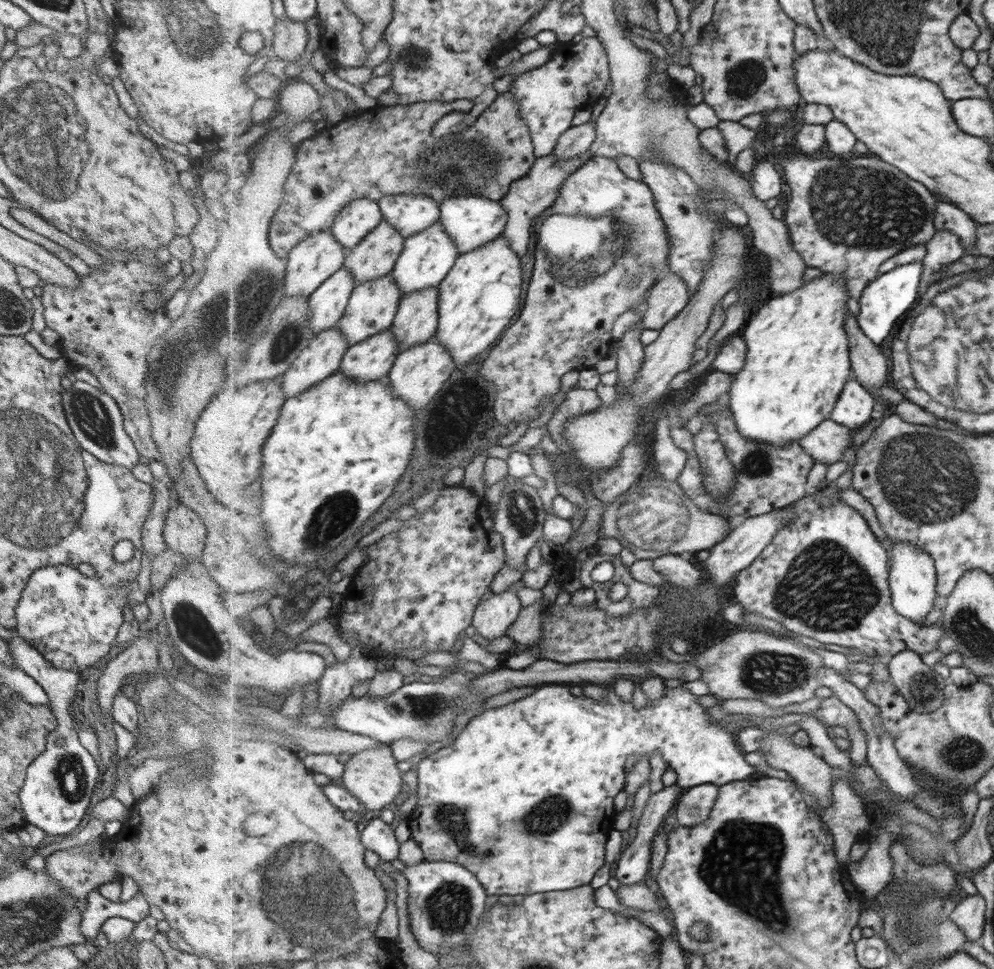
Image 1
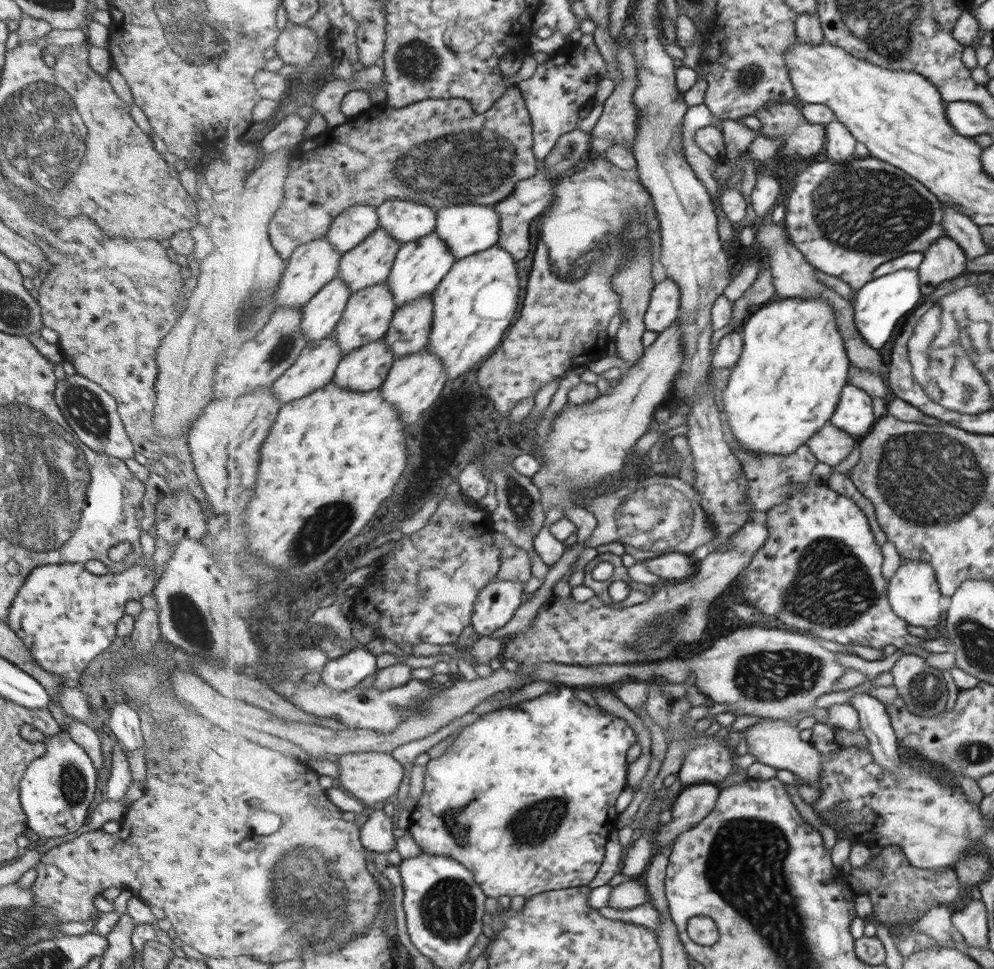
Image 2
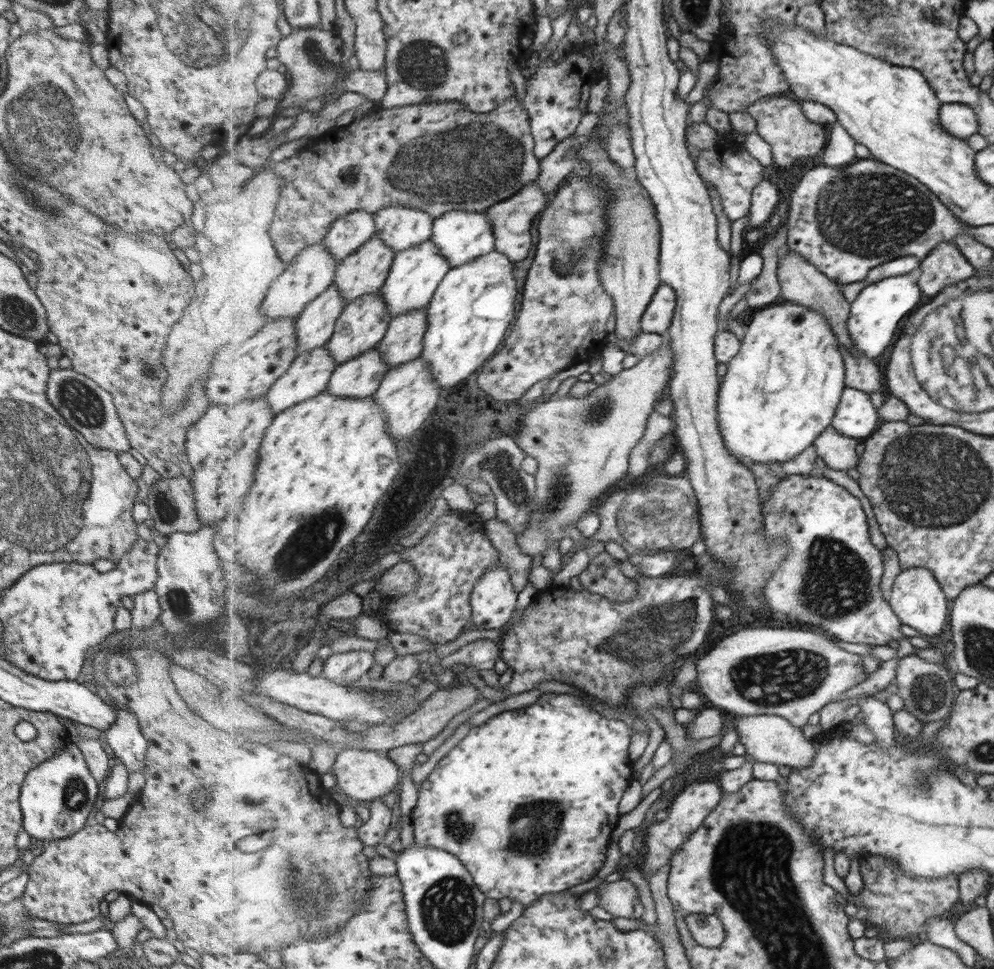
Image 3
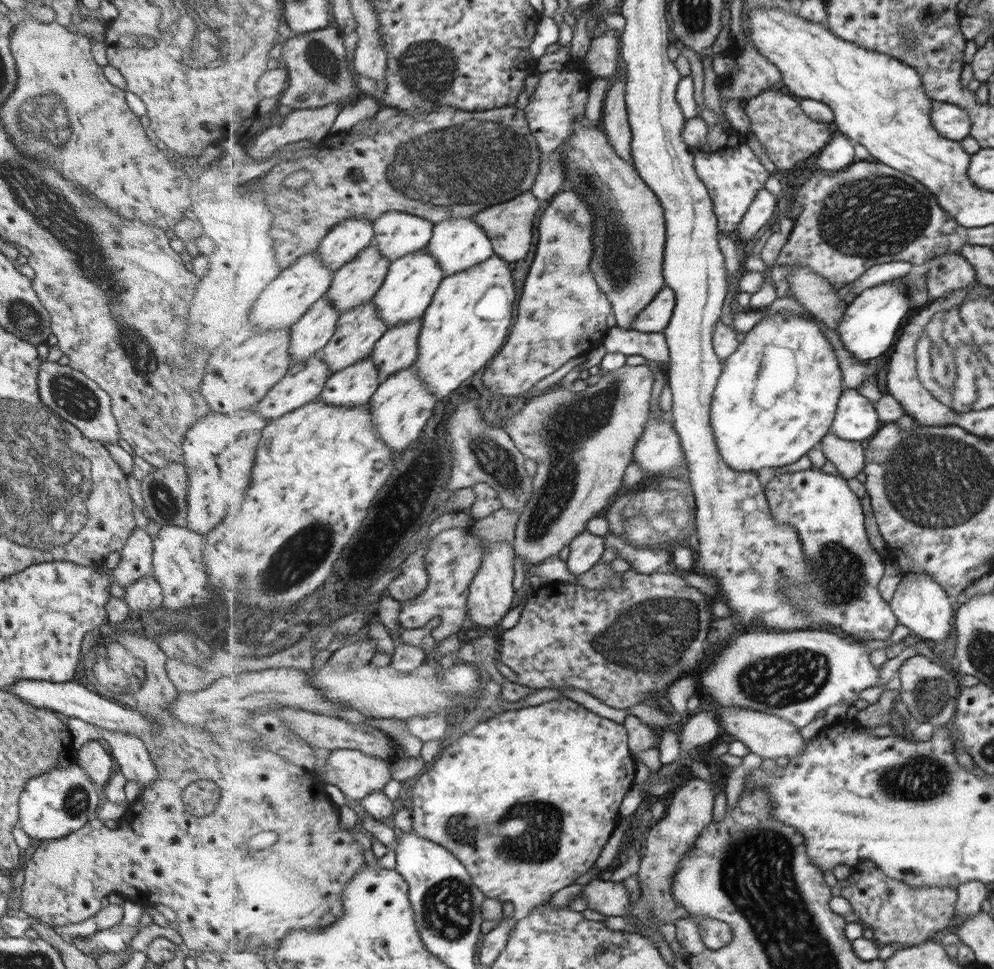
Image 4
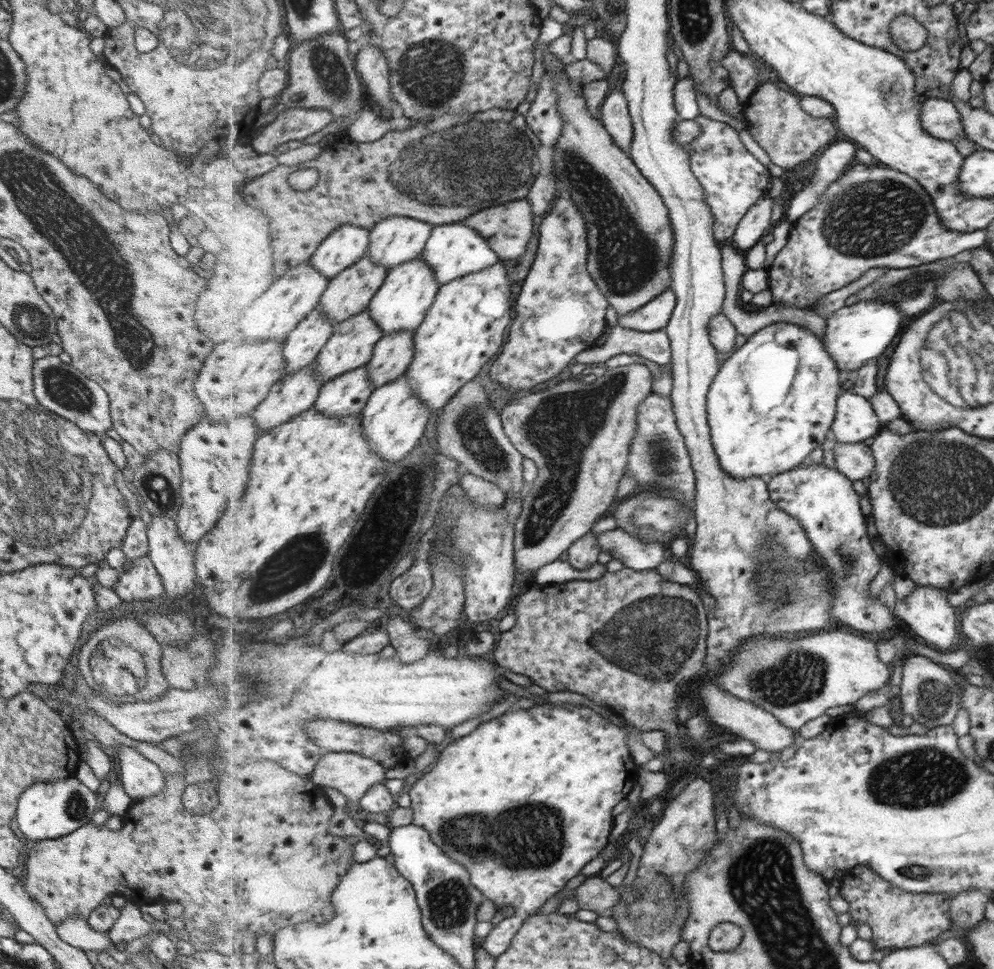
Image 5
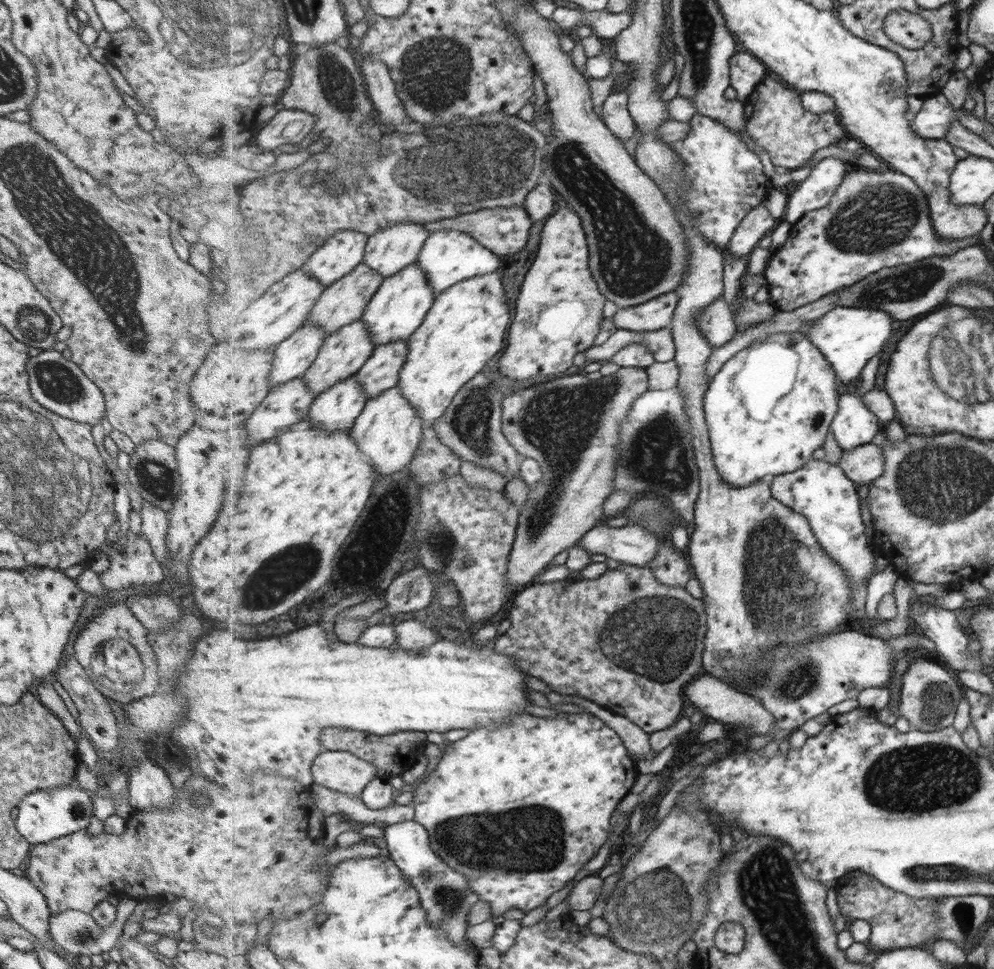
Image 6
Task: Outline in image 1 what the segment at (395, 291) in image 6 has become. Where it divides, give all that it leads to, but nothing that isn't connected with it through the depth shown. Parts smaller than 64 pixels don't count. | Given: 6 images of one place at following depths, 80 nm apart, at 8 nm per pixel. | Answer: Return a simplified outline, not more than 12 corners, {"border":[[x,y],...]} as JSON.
{"border":[[439,221],[406,238],[394,268],[402,296],[437,288],[460,257]]}

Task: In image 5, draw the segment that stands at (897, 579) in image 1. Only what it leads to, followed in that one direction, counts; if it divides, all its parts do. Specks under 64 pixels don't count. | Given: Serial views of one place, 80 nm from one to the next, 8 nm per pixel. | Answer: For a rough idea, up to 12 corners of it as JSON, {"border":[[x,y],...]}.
{"border":[[917,585],[894,601],[896,620],[940,652],[957,620],[942,589]]}

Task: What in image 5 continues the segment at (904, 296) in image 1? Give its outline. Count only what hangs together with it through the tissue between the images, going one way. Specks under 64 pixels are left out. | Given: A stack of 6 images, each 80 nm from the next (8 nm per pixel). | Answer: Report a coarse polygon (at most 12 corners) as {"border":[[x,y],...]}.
{"border":[[861,301],[821,338],[845,377],[889,348],[901,311]]}

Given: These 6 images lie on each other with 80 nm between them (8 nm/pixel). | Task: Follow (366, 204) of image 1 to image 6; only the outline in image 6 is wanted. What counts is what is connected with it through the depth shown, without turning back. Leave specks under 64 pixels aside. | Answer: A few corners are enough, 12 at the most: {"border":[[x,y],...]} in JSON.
{"border":[[337,232],[301,269],[328,286],[365,262],[368,237]]}

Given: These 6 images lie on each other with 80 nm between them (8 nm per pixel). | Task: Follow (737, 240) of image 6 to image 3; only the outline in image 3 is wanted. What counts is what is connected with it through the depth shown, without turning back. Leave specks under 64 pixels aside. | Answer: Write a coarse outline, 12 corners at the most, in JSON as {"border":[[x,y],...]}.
{"border":[[767,180],[754,190],[747,229],[762,229],[781,198]]}

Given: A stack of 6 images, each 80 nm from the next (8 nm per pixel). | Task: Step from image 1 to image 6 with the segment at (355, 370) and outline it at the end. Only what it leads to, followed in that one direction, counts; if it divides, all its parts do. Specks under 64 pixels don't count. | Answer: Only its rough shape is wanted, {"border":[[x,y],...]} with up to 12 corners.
{"border":[[358,374],[316,397],[316,429],[351,429],[368,401]]}

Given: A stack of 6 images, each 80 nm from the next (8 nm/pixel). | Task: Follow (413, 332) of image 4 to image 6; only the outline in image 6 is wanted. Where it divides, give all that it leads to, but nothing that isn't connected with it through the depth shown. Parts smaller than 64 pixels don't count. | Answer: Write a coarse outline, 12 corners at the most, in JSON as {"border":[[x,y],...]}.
{"border":[[408,340],[376,347],[358,372],[368,400],[398,385]]}

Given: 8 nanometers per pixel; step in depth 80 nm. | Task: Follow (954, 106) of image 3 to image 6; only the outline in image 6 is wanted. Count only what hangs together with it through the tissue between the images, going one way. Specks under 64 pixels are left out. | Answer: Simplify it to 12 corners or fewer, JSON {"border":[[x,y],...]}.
{"border":[[940,94],[923,99],[913,115],[920,137],[944,138],[954,108]]}

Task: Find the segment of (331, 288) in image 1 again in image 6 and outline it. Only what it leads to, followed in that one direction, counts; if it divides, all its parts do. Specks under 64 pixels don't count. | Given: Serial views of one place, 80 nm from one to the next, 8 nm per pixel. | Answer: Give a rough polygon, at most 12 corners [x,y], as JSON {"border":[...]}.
{"border":[[307,320],[275,348],[272,388],[311,368],[326,330]]}

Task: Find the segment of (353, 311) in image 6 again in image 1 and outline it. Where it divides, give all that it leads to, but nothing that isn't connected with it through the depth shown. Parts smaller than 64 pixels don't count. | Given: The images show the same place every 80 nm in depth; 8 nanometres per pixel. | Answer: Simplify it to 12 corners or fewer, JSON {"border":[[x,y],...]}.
{"border":[[383,220],[344,264],[356,286],[394,272],[406,238]]}

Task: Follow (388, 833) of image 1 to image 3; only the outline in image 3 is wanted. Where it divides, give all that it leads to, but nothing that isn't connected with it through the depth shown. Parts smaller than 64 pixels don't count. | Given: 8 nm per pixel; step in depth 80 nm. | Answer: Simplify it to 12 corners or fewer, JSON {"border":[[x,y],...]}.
{"border":[[369,800],[370,819],[359,828],[367,846],[383,844],[391,828],[391,808]]}

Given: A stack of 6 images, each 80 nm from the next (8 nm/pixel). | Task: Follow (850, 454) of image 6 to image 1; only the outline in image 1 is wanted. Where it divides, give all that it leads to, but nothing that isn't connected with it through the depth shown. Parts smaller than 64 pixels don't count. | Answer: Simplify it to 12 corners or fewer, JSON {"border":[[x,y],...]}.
{"border":[[829,418],[799,443],[815,460],[839,462],[853,432]]}

